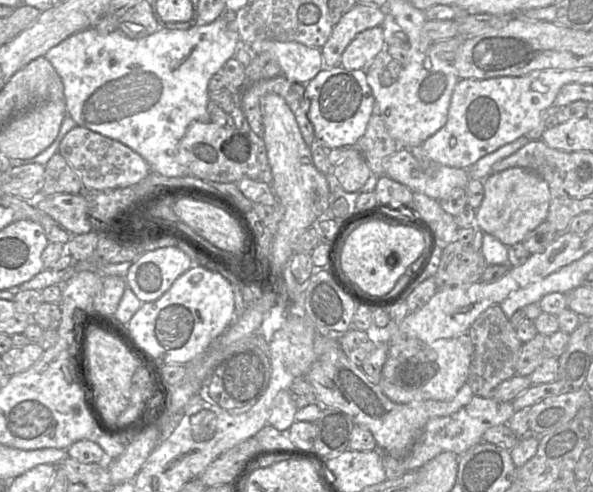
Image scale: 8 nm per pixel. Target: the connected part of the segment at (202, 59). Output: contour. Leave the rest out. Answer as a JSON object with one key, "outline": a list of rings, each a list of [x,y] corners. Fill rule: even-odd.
{"outline":[[[227,17],[185,30],[163,28],[138,39],[118,31],[100,34],[91,27],[66,38],[48,50],[44,57],[63,82],[67,115],[78,126],[126,145],[148,163],[151,172],[183,177],[192,175],[188,167],[179,163],[178,145],[192,122],[210,122],[208,83],[225,62],[234,57],[238,39],[239,35],[231,28]]]}

